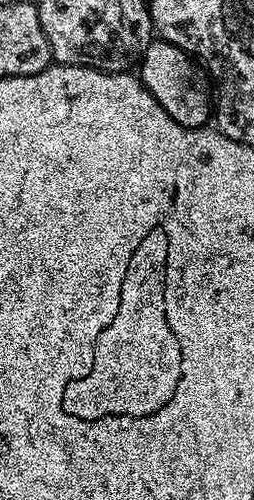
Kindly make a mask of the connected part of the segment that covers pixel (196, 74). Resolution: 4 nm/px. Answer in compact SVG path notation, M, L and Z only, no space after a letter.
M162 39L152 40L138 62L137 76L153 99L157 99L157 103L169 111L171 118L187 129L204 128L212 120L213 89L208 74L200 68L196 58L181 47Z

